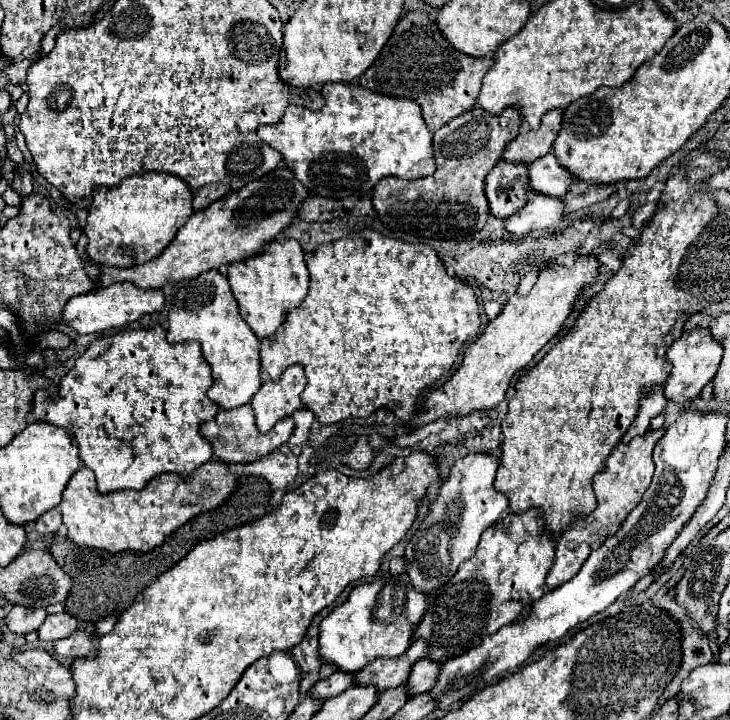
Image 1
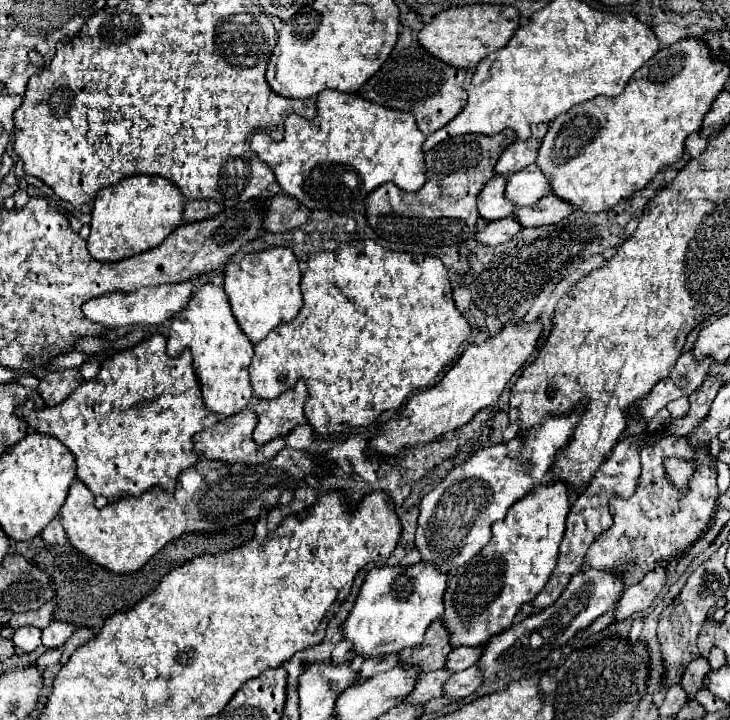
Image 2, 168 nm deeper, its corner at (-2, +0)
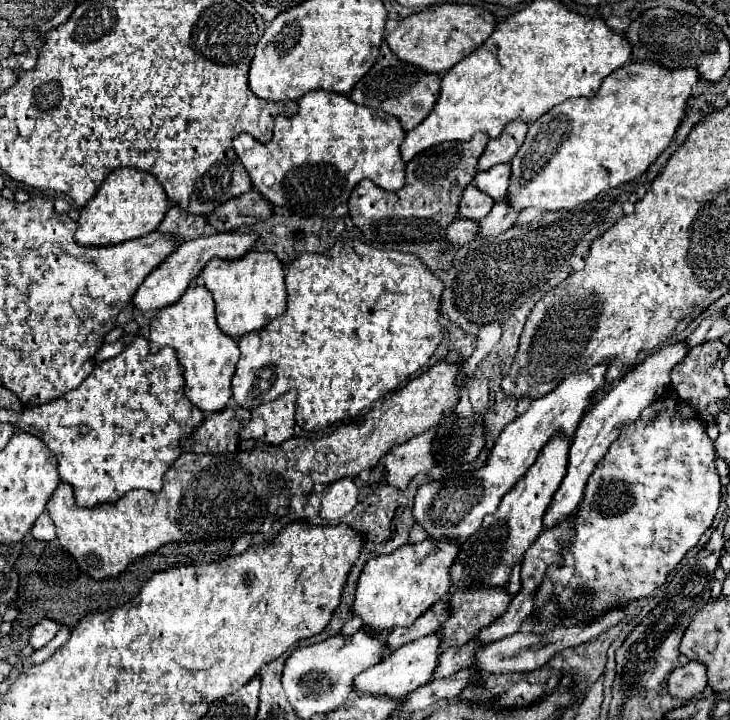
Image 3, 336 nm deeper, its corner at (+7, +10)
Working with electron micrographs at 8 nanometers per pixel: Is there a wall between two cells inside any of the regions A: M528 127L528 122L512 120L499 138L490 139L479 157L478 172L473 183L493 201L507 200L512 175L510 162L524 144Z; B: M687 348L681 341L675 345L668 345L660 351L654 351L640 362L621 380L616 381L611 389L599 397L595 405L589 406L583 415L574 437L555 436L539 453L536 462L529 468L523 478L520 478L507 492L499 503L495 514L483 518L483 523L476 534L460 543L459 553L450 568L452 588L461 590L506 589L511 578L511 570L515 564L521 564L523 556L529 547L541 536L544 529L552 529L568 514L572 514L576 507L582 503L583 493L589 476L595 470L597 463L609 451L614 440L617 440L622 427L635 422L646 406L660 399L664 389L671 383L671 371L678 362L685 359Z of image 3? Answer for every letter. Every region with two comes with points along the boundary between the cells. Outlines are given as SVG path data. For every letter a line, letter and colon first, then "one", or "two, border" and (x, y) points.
A: two, border (509, 163), (502, 162), (492, 165), (488, 169), (478, 171)
B: two, border (571, 438), (566, 471), (542, 518), (544, 528)

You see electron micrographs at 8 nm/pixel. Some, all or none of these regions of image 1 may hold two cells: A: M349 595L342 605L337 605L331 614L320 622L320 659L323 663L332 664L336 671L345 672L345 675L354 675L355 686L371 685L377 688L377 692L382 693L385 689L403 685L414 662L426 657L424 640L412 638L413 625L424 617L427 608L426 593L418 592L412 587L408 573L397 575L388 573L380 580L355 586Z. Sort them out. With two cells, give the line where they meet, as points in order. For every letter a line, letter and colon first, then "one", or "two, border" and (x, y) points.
A: two, border (413, 641), (402, 654), (394, 657), (374, 659), (354, 675)

